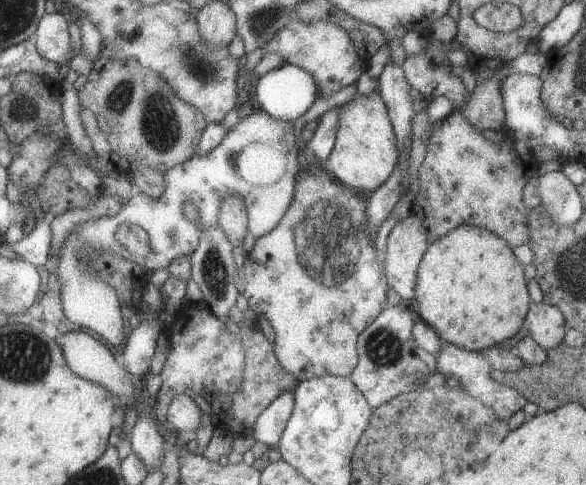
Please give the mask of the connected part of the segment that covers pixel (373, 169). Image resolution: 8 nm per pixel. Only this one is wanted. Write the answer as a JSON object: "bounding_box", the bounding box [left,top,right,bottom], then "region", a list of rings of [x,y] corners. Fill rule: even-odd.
{"bounding_box":[324,92,397,192],"region":[[[372,92],[370,96],[356,95],[351,101],[340,105],[338,132],[324,164],[328,174],[332,174],[338,183],[355,191],[372,192],[384,184],[397,161],[396,137],[379,92]]]}

